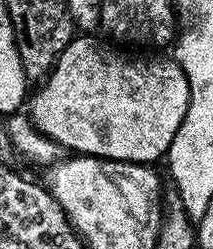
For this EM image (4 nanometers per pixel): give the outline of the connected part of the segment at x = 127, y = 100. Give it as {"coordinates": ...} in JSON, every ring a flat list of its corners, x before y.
{"coordinates":[[81,33,69,42,47,78,38,86,42,87,34,95,32,92,27,107,31,122,42,135,77,155,95,155,99,159,118,159,124,163,156,164,156,159,168,152,175,133,179,133,179,125,183,125,189,104,187,77,172,57,164,59,161,53,132,55,129,52,132,50,122,49,108,38,97,37,93,33]]}

